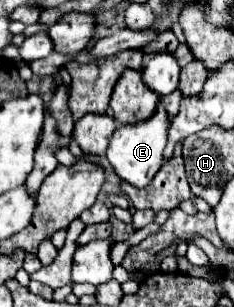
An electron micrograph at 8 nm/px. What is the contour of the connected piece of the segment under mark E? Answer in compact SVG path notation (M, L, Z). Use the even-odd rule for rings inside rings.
M159 103L157 113L151 119L137 123L137 125L123 125L113 133L109 147L105 151L105 157L121 181L127 181L137 189L143 189L145 185L149 185L149 181L155 177L155 173L161 169L161 165L165 161L163 149L167 143L167 129L169 129L167 113L163 109L163 105Z

